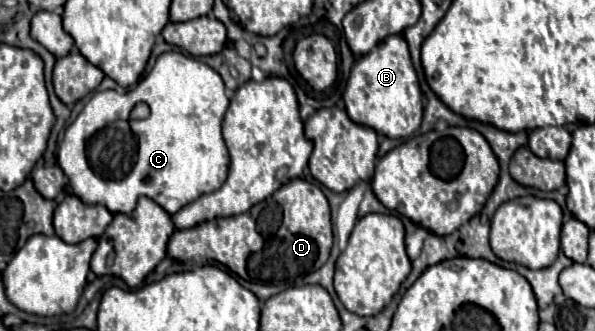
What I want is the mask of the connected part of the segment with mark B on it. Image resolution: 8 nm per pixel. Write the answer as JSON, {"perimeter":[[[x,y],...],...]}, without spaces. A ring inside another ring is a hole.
{"perimeter":[[[388,36],[370,54],[360,56],[344,90],[346,114],[352,122],[368,126],[388,138],[408,138],[422,122],[422,92],[414,72],[408,44],[402,36]]]}

